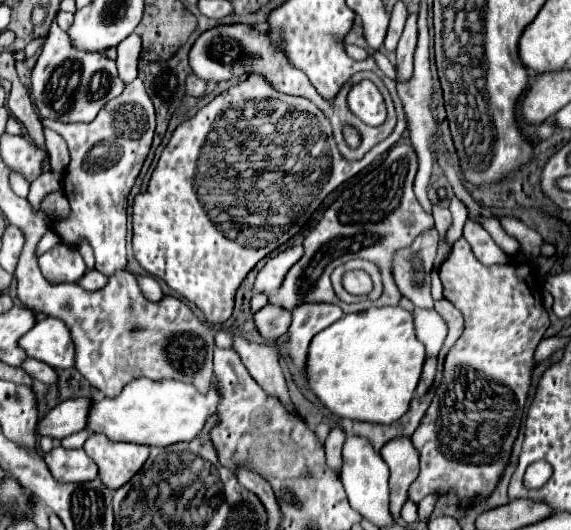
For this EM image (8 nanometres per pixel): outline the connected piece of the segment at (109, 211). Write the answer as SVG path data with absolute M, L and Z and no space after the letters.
M136 78L124 92L110 100L106 108L88 124L64 124L52 119L41 119L44 128L58 132L70 150L70 164L64 180L64 194L70 202L72 216L64 226L52 226L64 244L78 246L86 238L96 256L96 270L110 276L126 268L126 198L140 174L144 158L154 138L154 106Z

